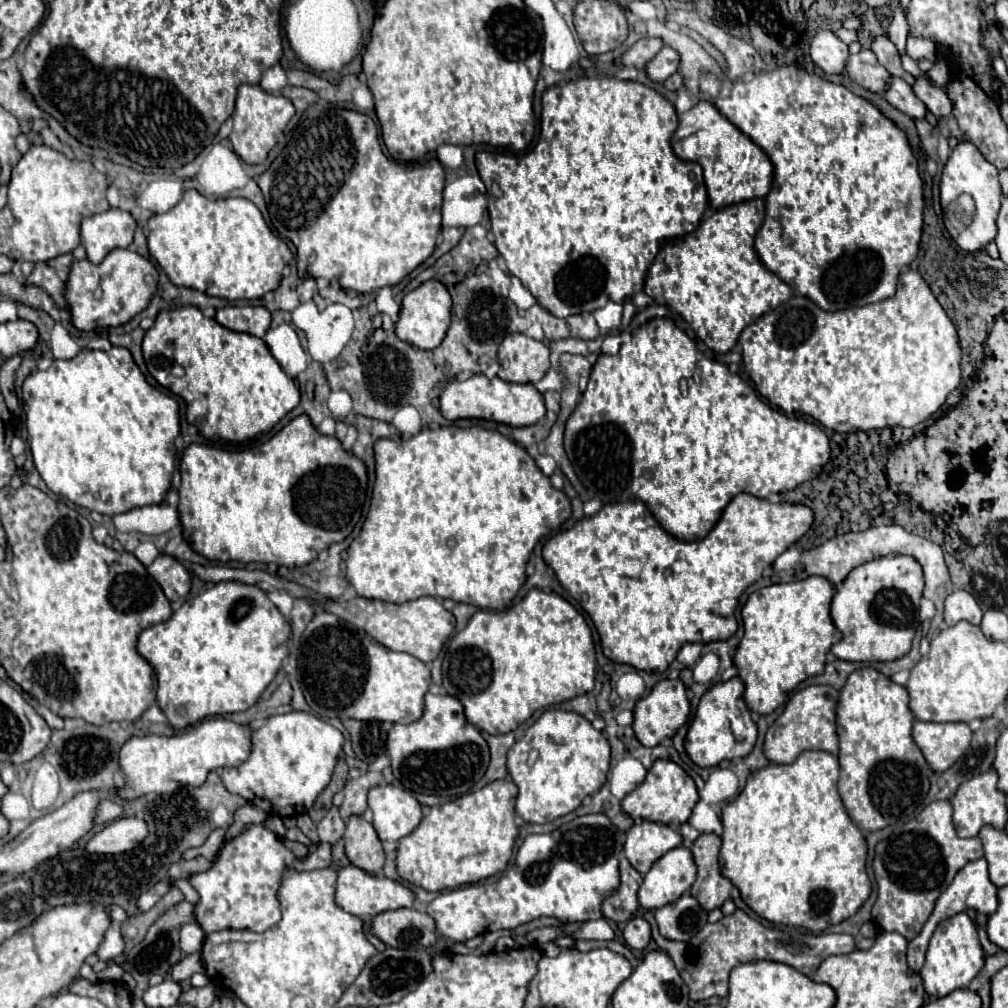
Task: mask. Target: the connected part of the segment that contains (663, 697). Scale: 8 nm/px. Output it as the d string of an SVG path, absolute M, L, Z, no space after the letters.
M664 679L656 683L652 691L636 703L632 729L636 733L636 739L644 747L656 747L664 737L672 737L676 729L688 721L688 715L690 715L690 703L684 693L684 683L680 679Z

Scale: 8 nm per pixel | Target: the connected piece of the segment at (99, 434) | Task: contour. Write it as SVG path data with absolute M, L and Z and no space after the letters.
M82 349L72 359L54 359L46 371L34 371L26 377L22 399L34 465L56 495L64 495L80 507L110 517L162 501L164 493L170 489L176 459L174 439L180 433L178 403L146 381L128 349Z

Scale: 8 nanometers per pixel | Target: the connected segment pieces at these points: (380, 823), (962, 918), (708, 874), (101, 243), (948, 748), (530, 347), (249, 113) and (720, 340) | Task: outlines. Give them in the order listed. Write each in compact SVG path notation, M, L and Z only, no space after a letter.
M394 785L374 787L368 795L368 807L374 813L372 825L380 841L400 841L422 819L420 803L408 791Z
M958 913L946 921L942 921L928 945L926 963L920 969L920 977L924 981L924 989L930 997L944 997L954 989L968 987L968 983L980 973L984 965L984 951L978 941L978 933L974 923L966 913Z
M714 833L700 835L692 845L692 857L698 867L698 877L690 893L694 895L694 899L698 899L704 911L722 907L722 903L730 897L732 889L730 879L720 875L718 851L720 851L720 837Z
M108 209L82 219L80 241L86 247L88 259L100 263L112 249L130 247L136 221L128 211Z
M914 721L914 743L934 771L946 771L966 751L972 731L966 723L924 723Z
M512 333L498 349L498 377L510 383L536 383L550 367L548 355L550 351L542 341Z
M240 85L238 99L236 99L236 111L232 115L234 127L230 133L230 141L232 141L236 155L248 165L264 163L270 149L276 145L278 137L282 135L284 127L288 125L292 117L294 117L294 105L284 95L266 93L258 85Z
M752 199L720 209L702 219L700 227L690 235L680 237L676 245L662 247L662 251L656 255L646 275L644 293L652 297L654 303L670 307L676 313L680 313L682 319L698 335L698 339L702 339L716 353L728 353L736 345L738 335L746 325L754 323L758 317L772 311L792 295L792 289L784 281L780 281L772 271L768 271L760 261L760 257L756 255L754 237L762 227L762 221L764 221L764 199Z

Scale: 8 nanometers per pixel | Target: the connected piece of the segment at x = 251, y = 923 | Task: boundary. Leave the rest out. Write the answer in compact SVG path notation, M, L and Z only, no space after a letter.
M264 823L246 825L242 835L224 841L208 871L190 877L190 883L200 895L200 901L194 905L194 919L206 935L224 929L248 929L254 933L270 929L280 921L278 889L282 885L284 869L290 867L296 871L332 867L332 845L320 843L316 851L300 859Z

